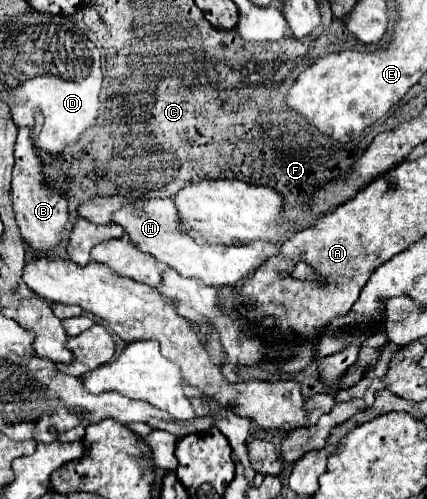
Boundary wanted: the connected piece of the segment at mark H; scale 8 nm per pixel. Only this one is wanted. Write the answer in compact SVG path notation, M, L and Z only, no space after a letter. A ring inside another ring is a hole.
M147 198L135 202L129 200L123 208L119 208L113 214L113 222L123 226L125 234L139 250L155 256L161 264L175 268L181 276L199 278L209 286L227 286L235 284L243 276L249 276L253 272L255 254L261 254L261 242L231 244L231 246L197 244L197 240L191 238L191 234L181 230L181 222L177 222L177 212L173 210L171 200L159 200L159 198Z

